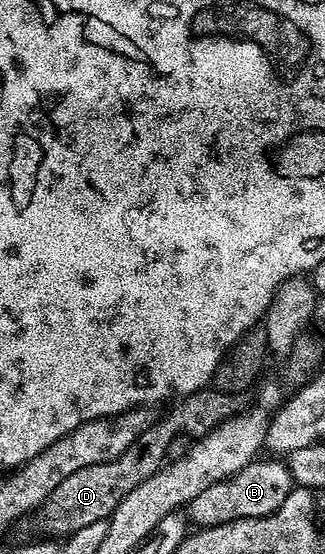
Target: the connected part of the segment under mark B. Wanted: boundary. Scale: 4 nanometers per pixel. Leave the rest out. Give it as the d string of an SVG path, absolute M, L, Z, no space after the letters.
M264 460L252 461L228 480L219 481L206 487L206 491L201 491L193 501L188 502L186 506L187 520L193 526L209 529L234 519L269 517L271 513L278 511L278 507L282 507L286 495L290 495L290 491L294 488L292 473L283 460Z

